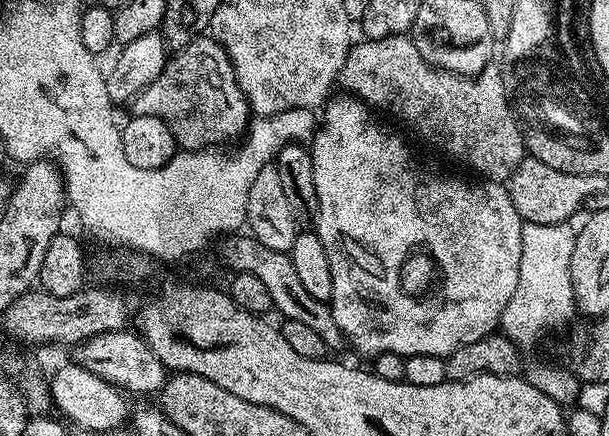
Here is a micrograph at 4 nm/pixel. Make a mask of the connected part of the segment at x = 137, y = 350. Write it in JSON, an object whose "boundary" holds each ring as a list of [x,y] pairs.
{"boundary":[[[133,330],[109,331],[100,333],[94,337],[88,337],[83,343],[73,348],[73,362],[79,367],[96,373],[104,381],[113,383],[115,387],[123,392],[131,391],[134,395],[150,395],[161,392],[163,383],[168,378],[168,368],[152,353],[141,334],[132,333]]]}

